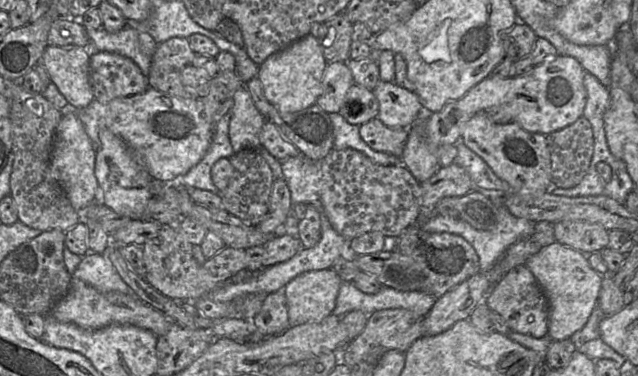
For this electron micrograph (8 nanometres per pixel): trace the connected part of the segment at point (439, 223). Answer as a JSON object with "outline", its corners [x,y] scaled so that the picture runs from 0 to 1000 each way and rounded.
{"outline":[[[745,500],[745,505],[766,527],[774,540],[774,545],[779,548],[779,598],[773,612],[748,612],[729,588],[716,585],[705,574],[683,569],[679,569],[672,582],[658,588],[655,596],[658,596],[661,612],[668,617],[701,617],[712,625],[719,625],[721,630],[727,633],[743,660],[751,686],[752,721],[759,723],[773,707],[773,702],[799,652],[813,638],[829,633],[837,617],[837,598],[840,590],[804,574],[790,543],[790,519],[793,519],[792,513],[777,511],[774,505],[760,505],[754,500]]]}

